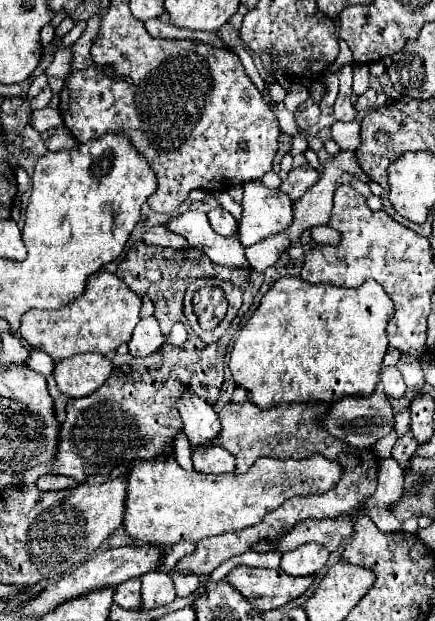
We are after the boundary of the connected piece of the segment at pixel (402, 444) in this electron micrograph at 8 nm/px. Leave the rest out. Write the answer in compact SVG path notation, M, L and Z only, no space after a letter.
M408 431L402 439L396 441L394 449L392 449L392 457L398 461L398 465L404 469L404 471L410 471L412 467L412 457L414 457L414 451L418 449L418 443L416 439L412 437L412 431Z

